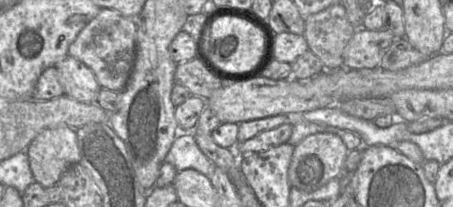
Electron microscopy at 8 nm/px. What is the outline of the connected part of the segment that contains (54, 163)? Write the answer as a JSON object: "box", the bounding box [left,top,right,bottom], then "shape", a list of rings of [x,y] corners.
{"box":[27,126,80,188],"shape":[[[67,126],[46,129],[27,147],[34,179],[44,188],[57,184],[70,166],[80,162],[76,130]]]}

